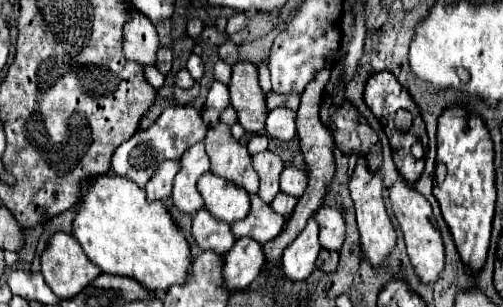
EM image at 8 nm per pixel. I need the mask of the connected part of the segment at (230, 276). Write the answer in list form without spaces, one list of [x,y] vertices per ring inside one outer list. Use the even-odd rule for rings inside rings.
[[[240,237],[236,245],[226,253],[224,279],[228,291],[248,287],[258,277],[264,263],[266,263],[266,255],[262,243],[256,243],[250,237]]]

